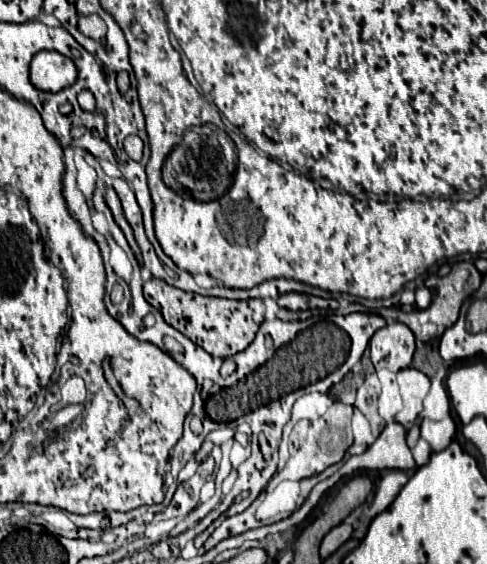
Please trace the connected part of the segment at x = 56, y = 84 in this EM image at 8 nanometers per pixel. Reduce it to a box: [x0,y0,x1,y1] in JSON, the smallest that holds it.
[30,51,78,93]

